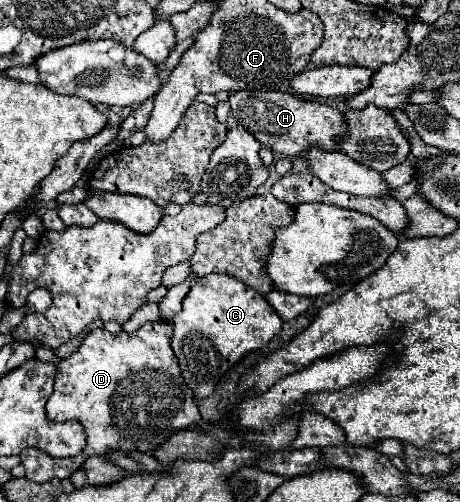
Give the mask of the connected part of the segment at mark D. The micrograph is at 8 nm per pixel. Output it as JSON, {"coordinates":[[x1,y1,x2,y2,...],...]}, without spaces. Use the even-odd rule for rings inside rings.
{"coordinates":[[167,320,145,322,133,334,109,334,97,328,77,352,57,364,59,376,47,400,47,416,51,420,81,420,87,432,87,446,71,458,53,458,35,447,23,450,21,464,29,480,69,478,89,456,107,454,109,450,151,452,175,430,201,420,193,392,183,384,177,358,171,350,171,332,173,326]]}

